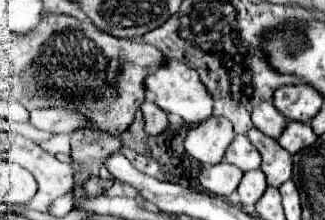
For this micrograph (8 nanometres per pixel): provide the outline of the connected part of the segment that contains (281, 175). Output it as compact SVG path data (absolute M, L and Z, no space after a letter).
M252 129L248 133L248 137L252 139L252 143L256 145L256 149L262 155L260 169L266 175L268 185L280 187L284 181L288 181L290 175L292 175L292 159L290 159L290 153L286 149L282 149L276 139L262 135L258 129Z

